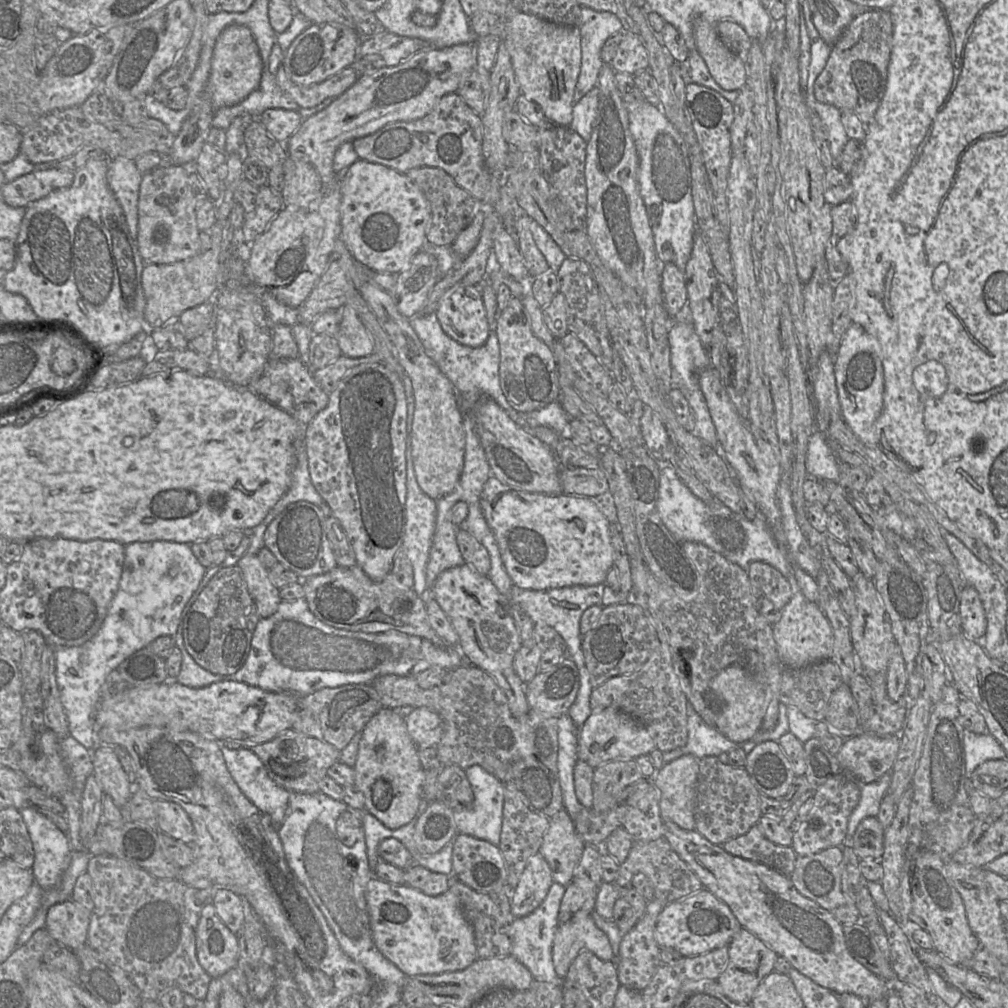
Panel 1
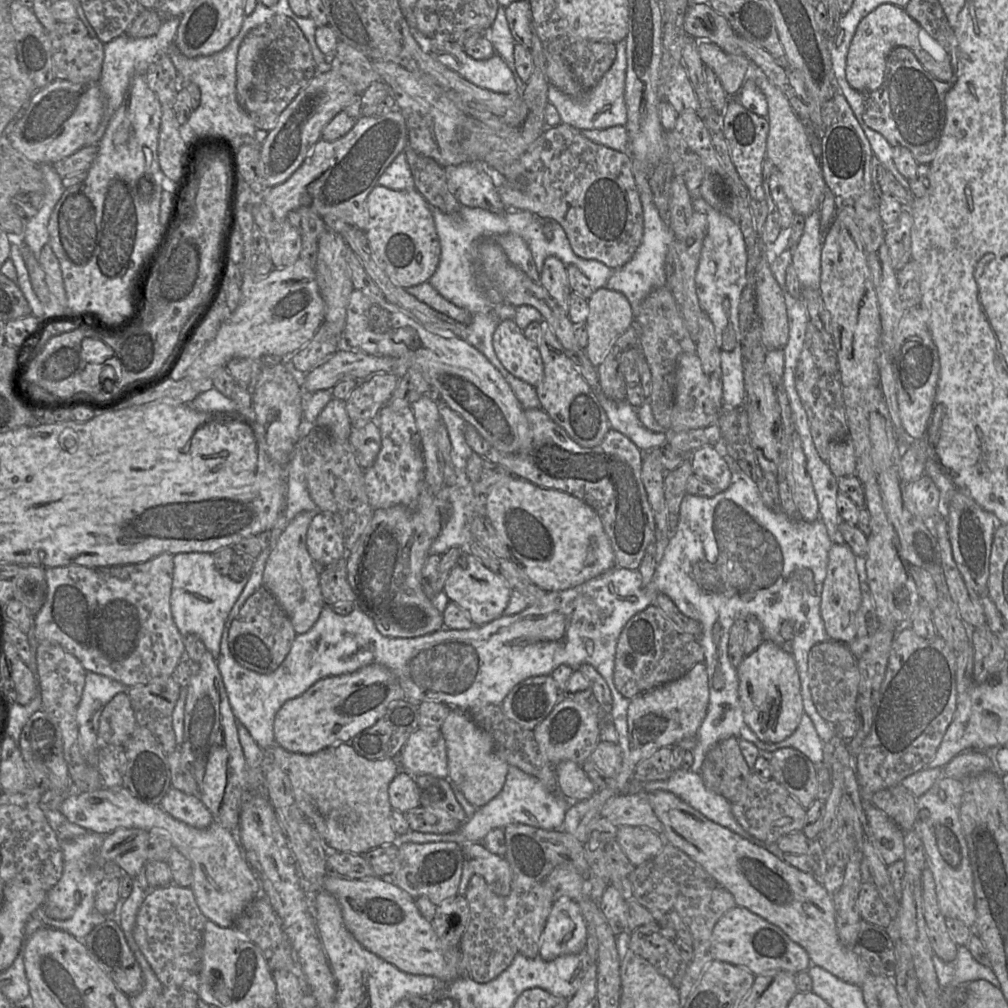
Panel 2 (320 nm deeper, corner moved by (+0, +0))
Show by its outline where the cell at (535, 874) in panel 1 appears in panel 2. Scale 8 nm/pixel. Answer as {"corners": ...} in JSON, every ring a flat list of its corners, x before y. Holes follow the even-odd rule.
{"corners":[[569,898,553,902,540,937,539,956,551,961,559,956,578,954,587,942,587,924,579,904]]}

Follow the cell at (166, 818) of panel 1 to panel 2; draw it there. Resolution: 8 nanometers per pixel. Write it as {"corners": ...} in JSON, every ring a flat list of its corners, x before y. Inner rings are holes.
{"corners":[[171,788,159,805,173,818,197,829,208,828,213,816,204,803,195,795]]}

